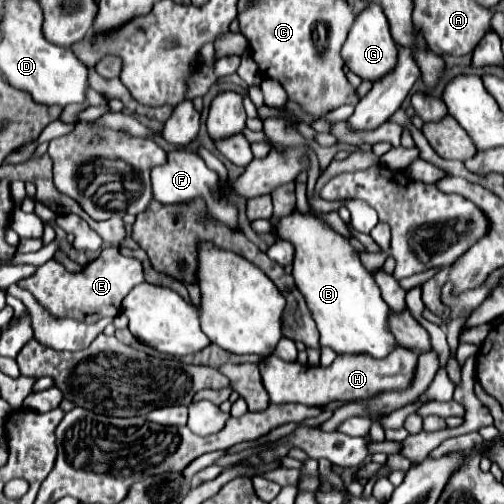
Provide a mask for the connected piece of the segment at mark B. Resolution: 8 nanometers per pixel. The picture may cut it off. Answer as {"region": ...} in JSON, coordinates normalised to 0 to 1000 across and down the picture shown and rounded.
{"region":[[[585,421],[573,433],[562,433],[550,452],[558,476],[585,484],[581,552],[629,639],[637,690],[649,687],[669,702],[724,698],[748,714],[768,710],[788,687],[780,659],[772,655],[776,611],[768,611],[740,548],[716,524],[688,472],[661,460],[617,421]]]}

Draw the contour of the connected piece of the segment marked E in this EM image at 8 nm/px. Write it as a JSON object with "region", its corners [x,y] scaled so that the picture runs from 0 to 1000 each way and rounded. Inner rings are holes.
{"region":[[[204,492],[192,516],[169,528],[169,540],[133,540],[117,520],[97,516],[73,532],[73,540],[36,560],[38,567],[60,575],[105,627],[133,627],[169,639],[192,639],[208,627],[232,627],[240,611],[240,595],[256,583],[256,575],[284,556],[284,532],[272,512],[248,512],[236,504],[236,492]]]}

